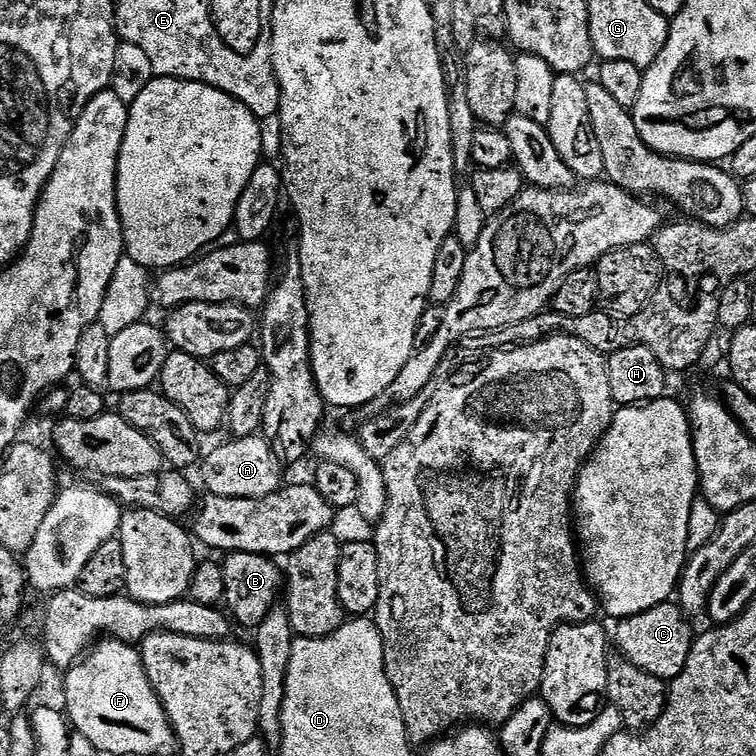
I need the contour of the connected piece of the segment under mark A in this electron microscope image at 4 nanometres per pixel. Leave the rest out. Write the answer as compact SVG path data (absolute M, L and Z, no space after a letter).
M264 434L237 436L228 438L225 444L218 445L212 453L209 451L202 464L204 476L208 479L207 491L212 494L237 496L238 498L262 498L280 491L285 483L285 461L274 447L273 441L269 437L268 440Z

